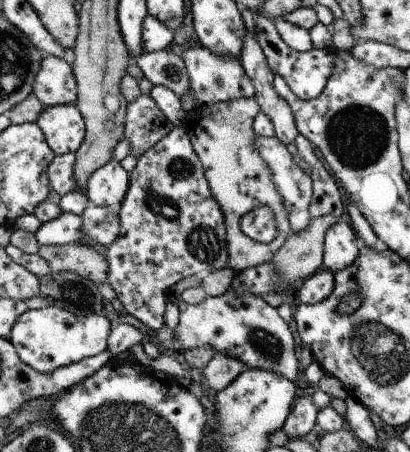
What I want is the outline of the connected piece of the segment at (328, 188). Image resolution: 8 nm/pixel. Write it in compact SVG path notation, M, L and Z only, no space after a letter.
M303 135L298 136L294 143L299 156L310 165L309 176L312 178L313 201L309 212L312 218L323 215L342 216L344 210L341 192L334 177L315 154L314 144Z

